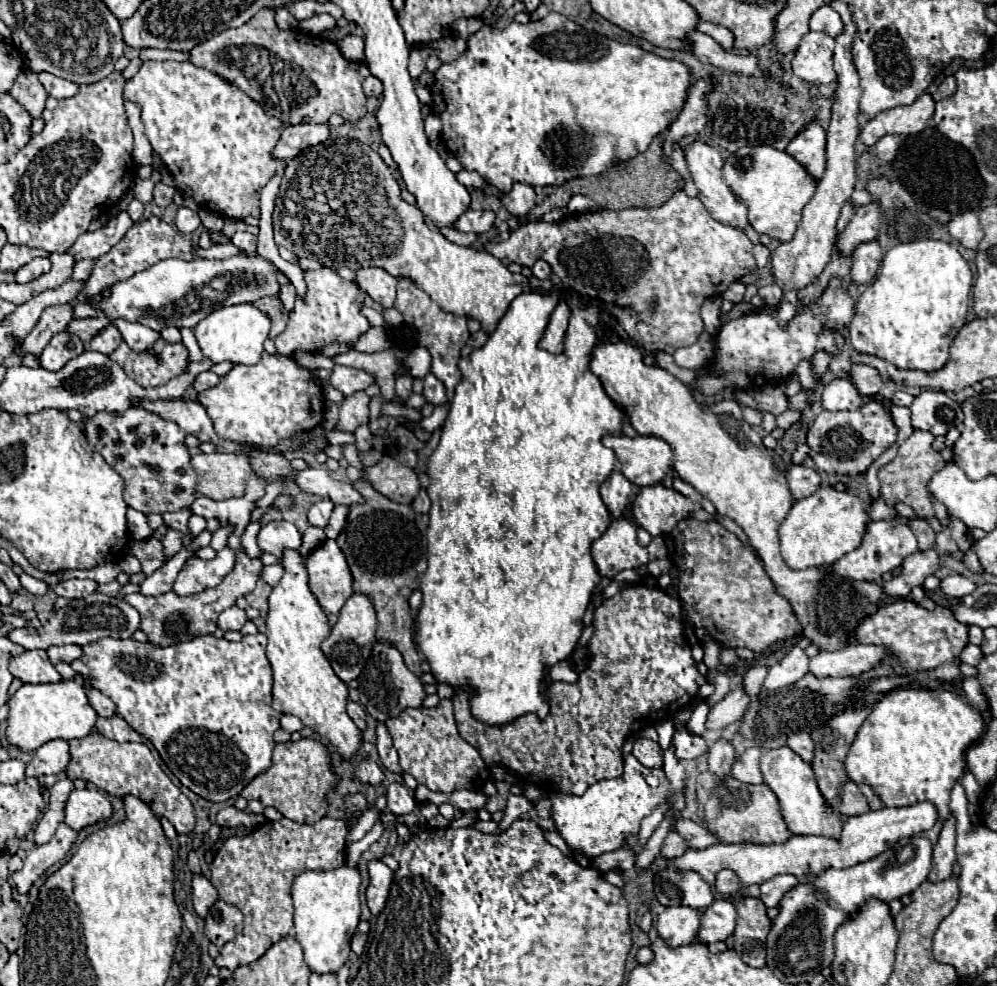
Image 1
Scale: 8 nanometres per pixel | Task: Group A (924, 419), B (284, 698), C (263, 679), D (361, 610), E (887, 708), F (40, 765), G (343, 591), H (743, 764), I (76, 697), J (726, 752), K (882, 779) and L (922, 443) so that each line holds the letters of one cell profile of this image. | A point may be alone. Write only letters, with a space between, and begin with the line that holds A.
A
B
C
D
E K
F
G
H
I
J
L

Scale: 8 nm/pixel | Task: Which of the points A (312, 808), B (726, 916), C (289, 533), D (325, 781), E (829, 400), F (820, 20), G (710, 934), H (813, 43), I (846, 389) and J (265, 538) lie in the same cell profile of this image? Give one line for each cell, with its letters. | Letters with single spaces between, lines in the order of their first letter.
A D
B G
C J
E I
F
H

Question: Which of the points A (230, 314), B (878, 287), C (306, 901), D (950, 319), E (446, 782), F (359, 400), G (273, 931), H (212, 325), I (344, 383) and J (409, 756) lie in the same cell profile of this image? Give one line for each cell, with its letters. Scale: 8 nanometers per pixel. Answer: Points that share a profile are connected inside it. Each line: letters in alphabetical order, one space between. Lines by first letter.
A H
B D
C
E J
F
G
I

